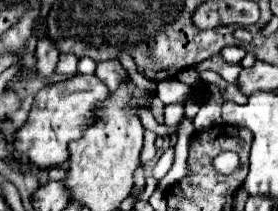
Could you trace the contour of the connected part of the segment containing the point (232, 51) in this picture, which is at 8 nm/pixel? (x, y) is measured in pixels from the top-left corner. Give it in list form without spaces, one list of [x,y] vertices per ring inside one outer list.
[[[226,47],[226,49],[222,49],[220,51],[222,55],[224,55],[224,59],[228,61],[228,63],[238,63],[238,61],[242,61],[242,57],[246,55],[246,51],[242,49],[242,47]]]

